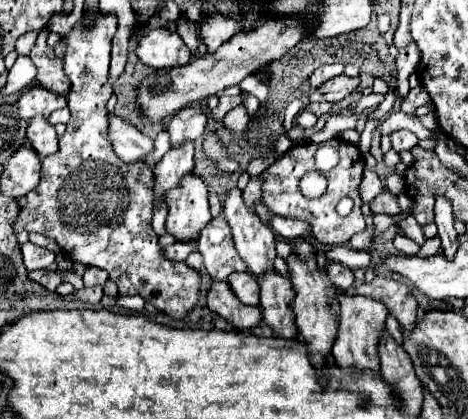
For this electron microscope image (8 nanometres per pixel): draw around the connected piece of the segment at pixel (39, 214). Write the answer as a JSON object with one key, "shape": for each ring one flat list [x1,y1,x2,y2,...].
{"shape":[[96,16,96,24,92,30,84,30,80,22,66,34,68,50,64,56,64,70,72,82,68,94,68,108,72,118,68,122,66,132,60,136,58,152,46,156,42,160,42,178,40,184,26,194,26,206,20,212,16,222,16,232,40,232,64,250,70,260,80,262,84,266,98,266,110,274,110,280,118,284,120,294,140,294,146,302,154,304,160,312,168,314,174,320,182,320,188,312,198,304,200,298,200,274,188,268,184,262,168,262,162,256,162,248,158,246,158,236,154,234,150,222,154,216,152,204,152,168,148,164,134,164,144,162,154,152,154,142,136,130,132,124,124,122,118,116,110,116,106,102,112,94,112,84,108,80,108,66,110,66,110,44,116,32,116,18,112,16]]}

